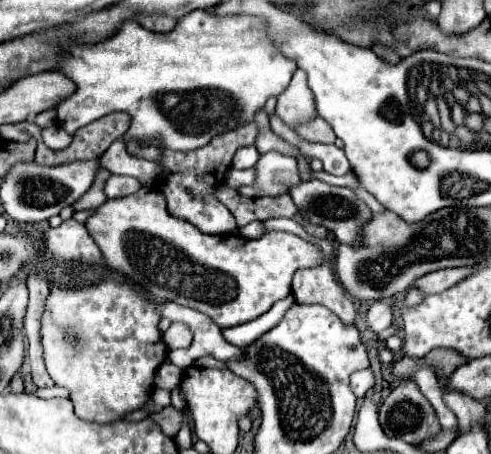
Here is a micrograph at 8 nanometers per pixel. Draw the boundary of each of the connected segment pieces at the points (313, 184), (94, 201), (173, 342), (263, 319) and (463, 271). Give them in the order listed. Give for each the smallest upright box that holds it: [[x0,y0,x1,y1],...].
[[291,180,371,244],[73,168,111,210],[163,322,193,352],[223,294,295,348],[415,266,473,294]]

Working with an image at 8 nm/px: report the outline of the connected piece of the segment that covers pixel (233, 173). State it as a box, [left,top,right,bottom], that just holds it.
[225,168,255,188]

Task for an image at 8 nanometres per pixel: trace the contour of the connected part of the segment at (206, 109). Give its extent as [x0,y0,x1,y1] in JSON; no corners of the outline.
[55,10,297,152]

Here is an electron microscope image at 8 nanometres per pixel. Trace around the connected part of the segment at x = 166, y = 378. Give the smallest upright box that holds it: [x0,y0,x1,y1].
[155,364,183,392]

